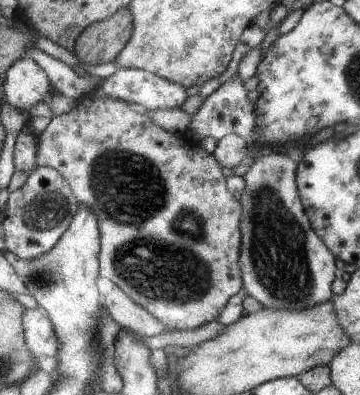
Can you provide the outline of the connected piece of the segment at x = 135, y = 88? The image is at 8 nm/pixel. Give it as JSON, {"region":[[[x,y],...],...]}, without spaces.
{"region":[[[123,67],[103,80],[99,92],[131,103],[140,109],[163,110],[181,108],[181,105],[189,98],[185,92],[186,89],[187,86],[177,84],[173,80],[167,80],[166,77],[161,77],[158,73],[145,69]]]}

